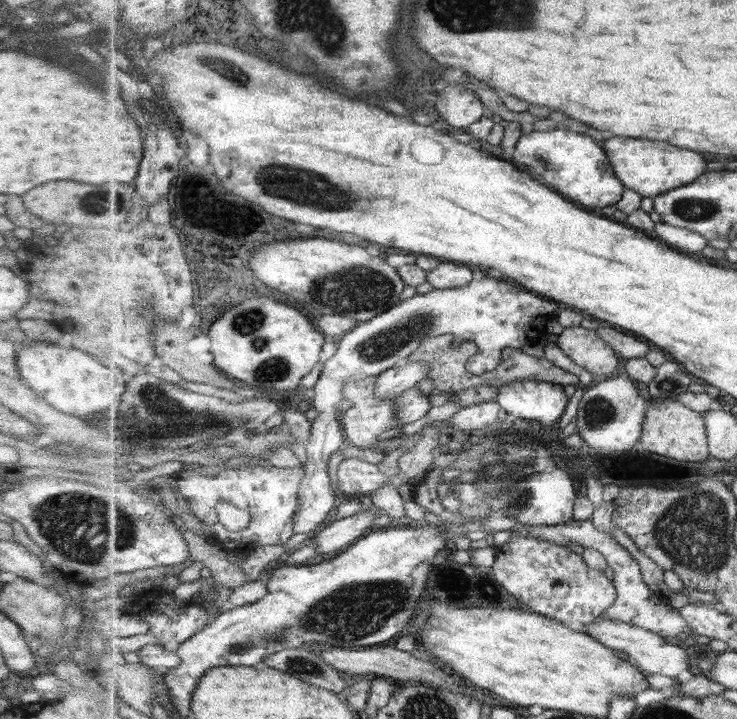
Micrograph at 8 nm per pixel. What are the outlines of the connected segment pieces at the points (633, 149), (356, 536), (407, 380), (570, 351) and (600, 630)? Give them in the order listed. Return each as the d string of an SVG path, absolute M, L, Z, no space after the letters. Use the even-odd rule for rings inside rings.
M608 138L603 142L605 152L613 165L617 178L631 190L644 197L655 197L673 189L684 187L707 172L707 160L699 152L681 150L671 144L661 144L657 140L637 140L637 138Z
M366 507L365 510L333 521L327 525L318 535L313 538L315 541L316 554L324 556L324 560L333 558L359 541L364 534L373 531L372 524L379 508Z
M408 361L402 367L393 367L382 372L377 378L377 388L375 388L376 398L398 399L411 391L421 380L429 376L429 365L426 362Z
M583 326L565 328L558 335L557 345L562 352L579 366L593 375L609 376L613 374L621 358L595 330L588 330Z
M611 618L607 620L598 619L596 622L587 624L585 632L600 640L615 652L623 651L628 654L630 660L637 660L639 668L645 674L663 674L674 680L681 680L687 677L690 671L689 652L687 652L685 644L670 644L665 642L662 636L644 628L625 622L617 622Z

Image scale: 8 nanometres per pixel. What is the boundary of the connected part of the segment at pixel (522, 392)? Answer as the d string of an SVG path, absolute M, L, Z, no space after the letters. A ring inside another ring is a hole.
M515 381L515 383L498 388L499 394L495 400L504 408L504 413L508 417L536 420L543 426L556 426L569 404L569 396L565 394L563 387L561 384L552 384L548 381Z

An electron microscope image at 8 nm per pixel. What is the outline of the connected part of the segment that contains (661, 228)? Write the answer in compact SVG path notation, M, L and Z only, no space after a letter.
M659 221L655 225L655 237L664 242L665 245L685 252L687 254L701 254L703 248L707 248L709 240L697 232L688 228L679 228L666 222Z

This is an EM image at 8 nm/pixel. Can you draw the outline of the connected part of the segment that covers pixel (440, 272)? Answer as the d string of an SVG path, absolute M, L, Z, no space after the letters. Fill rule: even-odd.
M445 262L436 270L429 272L428 282L433 289L447 290L448 288L461 288L477 279L479 273L467 264ZM477 274L477 276L475 276Z

